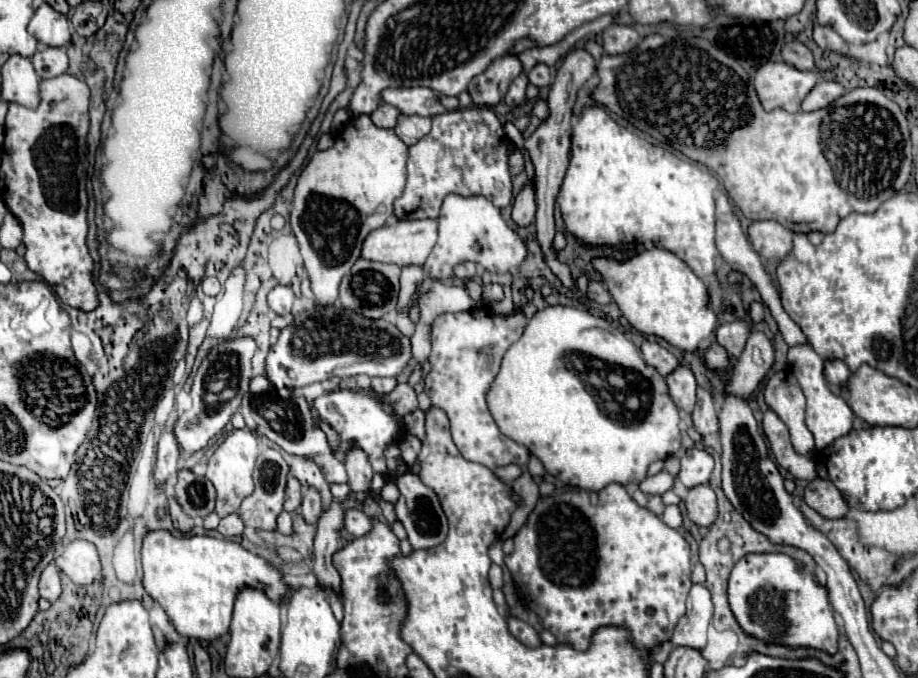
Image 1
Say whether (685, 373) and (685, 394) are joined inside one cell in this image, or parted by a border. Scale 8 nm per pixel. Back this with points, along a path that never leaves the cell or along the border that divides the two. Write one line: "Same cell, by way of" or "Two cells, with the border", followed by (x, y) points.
Same cell, by way of (686, 393)

